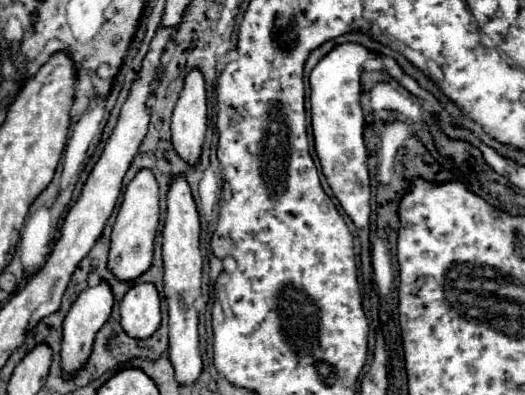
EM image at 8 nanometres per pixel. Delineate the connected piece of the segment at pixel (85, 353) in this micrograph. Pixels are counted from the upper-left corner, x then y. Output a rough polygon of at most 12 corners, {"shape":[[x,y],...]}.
{"shape":[[107,283],[87,287],[63,321],[61,369],[71,379],[113,309]]}

